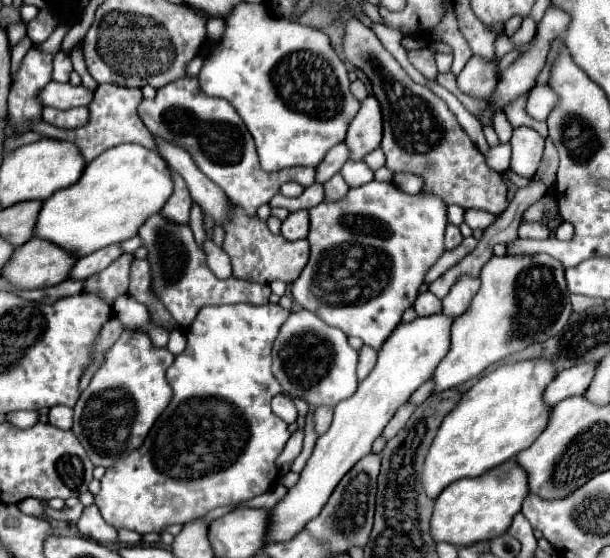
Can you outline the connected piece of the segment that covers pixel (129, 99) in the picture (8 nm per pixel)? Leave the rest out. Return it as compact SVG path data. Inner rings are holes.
M101 84L95 90L95 98L89 104L89 122L77 130L63 130L57 126L51 126L47 122L35 122L31 126L33 132L39 132L43 136L49 138L59 138L59 140L69 140L73 144L79 146L81 154L85 156L87 162L91 162L93 158L97 158L101 152L119 146L121 142L137 142L141 146L153 148L155 150L155 142L153 136L149 134L149 130L145 130L145 124L141 122L141 118L137 118L137 106L141 102L143 94L139 88L123 88L123 86L115 86L115 84Z

